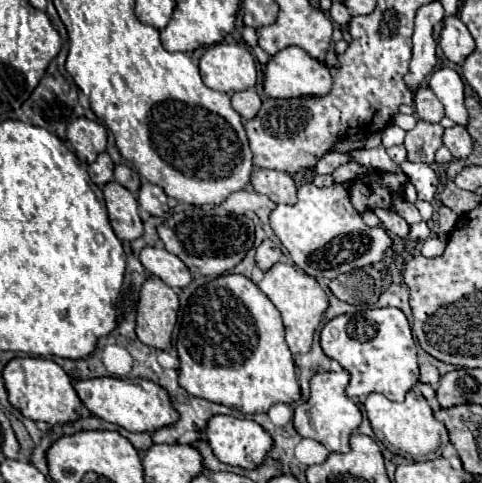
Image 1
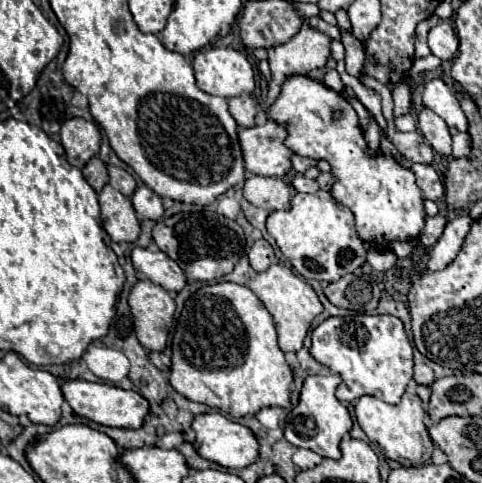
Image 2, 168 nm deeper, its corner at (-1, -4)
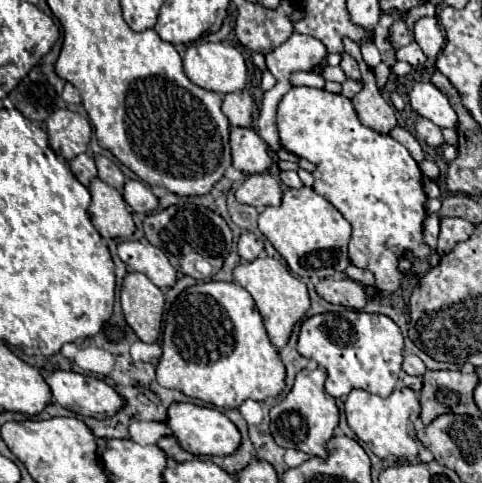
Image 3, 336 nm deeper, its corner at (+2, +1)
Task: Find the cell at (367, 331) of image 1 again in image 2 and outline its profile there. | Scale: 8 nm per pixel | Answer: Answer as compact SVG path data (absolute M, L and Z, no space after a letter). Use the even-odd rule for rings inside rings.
M347 315L347 317L329 317L313 331L311 355L333 373L339 373L343 383L337 389L337 399L347 403L363 395L373 395L385 403L397 405L405 393L407 383L413 379L413 347L403 329L403 323L391 315Z

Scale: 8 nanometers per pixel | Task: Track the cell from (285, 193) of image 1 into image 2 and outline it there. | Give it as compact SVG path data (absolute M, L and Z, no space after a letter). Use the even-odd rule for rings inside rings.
M247 175L243 185L243 197L263 209L291 209L291 189L279 177Z

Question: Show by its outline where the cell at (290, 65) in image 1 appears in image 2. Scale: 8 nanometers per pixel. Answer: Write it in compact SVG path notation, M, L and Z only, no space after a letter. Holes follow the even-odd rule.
M293 73L283 81L277 99L269 107L269 117L287 125L289 137L285 145L293 153L329 161L331 171L337 177L331 195L353 211L357 233L363 241L375 239L377 249L383 251L391 241L409 241L421 235L425 211L415 175L401 167L393 157L367 155L367 143L359 129L357 113L341 93L335 93L307 75ZM333 111L341 111L341 117L333 119Z

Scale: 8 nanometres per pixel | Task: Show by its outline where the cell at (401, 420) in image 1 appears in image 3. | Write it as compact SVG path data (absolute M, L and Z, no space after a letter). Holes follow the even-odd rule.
M402 382L394 388L394 392L388 398L380 398L366 390L352 390L344 402L348 426L354 430L360 442L368 444L368 448L378 458L384 460L394 460L394 458L408 460L408 462L416 460L418 441L414 422L419 418L420 411L418 393L412 392Z

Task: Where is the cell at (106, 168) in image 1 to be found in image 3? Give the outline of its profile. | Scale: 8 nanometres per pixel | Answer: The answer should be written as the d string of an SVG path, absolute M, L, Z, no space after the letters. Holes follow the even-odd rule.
M88 154L76 156L76 158L70 162L70 170L72 170L72 174L74 174L84 186L88 186L88 184L92 182L92 178L96 178L96 174L98 174L96 164L94 164L94 160L92 160Z

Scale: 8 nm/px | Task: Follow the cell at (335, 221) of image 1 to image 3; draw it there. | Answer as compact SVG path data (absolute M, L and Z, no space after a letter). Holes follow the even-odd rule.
M312 188L286 190L278 208L268 206L260 214L258 228L266 236L266 240L280 252L280 256L296 276L328 278L336 272L344 272L350 266L350 224L326 198L316 194Z

